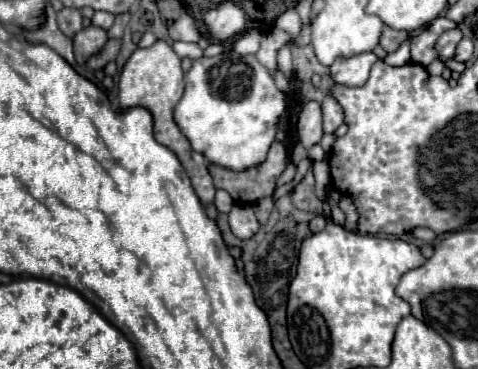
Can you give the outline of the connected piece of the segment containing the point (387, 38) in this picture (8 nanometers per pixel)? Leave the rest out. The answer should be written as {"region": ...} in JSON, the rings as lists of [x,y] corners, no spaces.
{"region":[[[385,26],[379,44],[381,44],[381,48],[383,48],[387,54],[391,54],[391,52],[395,52],[405,40],[407,40],[407,32],[405,32],[405,30],[393,30],[393,28]]]}

